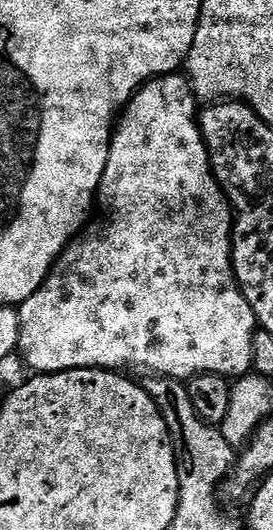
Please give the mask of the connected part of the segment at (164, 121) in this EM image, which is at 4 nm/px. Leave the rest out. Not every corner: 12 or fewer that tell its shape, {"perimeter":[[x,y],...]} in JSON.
{"perimeter":[[189,77],[17,307],[40,374],[249,375],[236,214]]}

